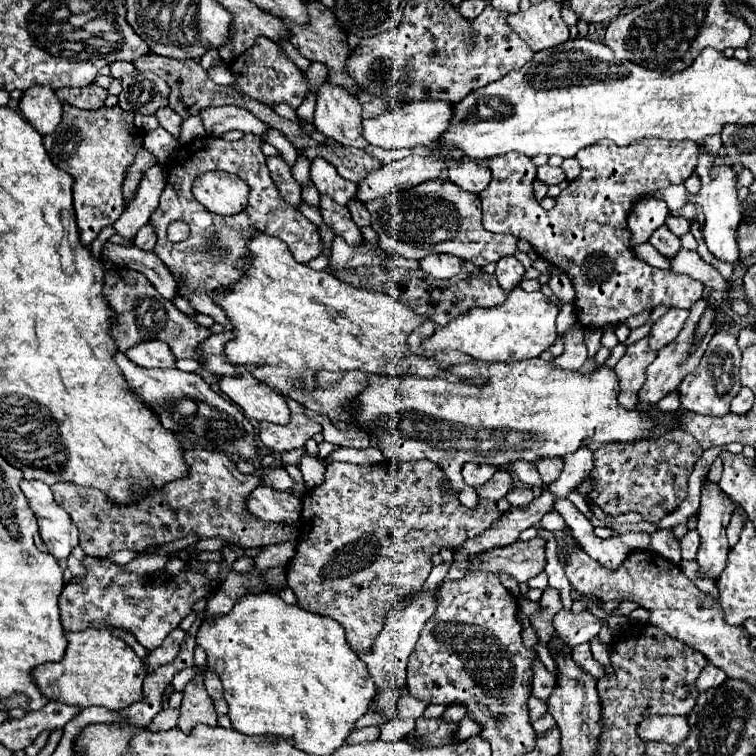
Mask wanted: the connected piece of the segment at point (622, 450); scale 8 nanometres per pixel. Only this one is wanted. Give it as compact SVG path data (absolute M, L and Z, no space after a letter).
M679 428L633 444L605 444L595 450L595 468L589 478L597 478L597 484L589 496L597 506L603 508L605 514L617 516L633 510L639 512L647 522L657 522L671 514L687 496L687 478L701 454L703 448L697 444L697 440Z

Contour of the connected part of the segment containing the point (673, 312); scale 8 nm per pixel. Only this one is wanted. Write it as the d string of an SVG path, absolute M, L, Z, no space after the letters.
M677 308L667 310L667 314L663 314L649 330L651 348L653 350L661 350L667 344L671 344L679 336L681 328L685 326L687 316L689 316L687 310L677 310Z

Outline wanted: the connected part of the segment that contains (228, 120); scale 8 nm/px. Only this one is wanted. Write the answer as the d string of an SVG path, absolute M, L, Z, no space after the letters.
M213 106L205 108L205 112L199 114L205 132L211 136L221 136L229 130L241 130L241 132L253 132L263 134L269 126L249 114L245 108L233 108L233 106Z

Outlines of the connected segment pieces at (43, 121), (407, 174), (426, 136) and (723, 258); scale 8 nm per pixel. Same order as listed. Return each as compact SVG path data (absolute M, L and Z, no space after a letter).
M33 86L23 92L19 108L25 120L41 134L47 136L61 124L61 100L49 86Z
M407 156L389 166L373 170L365 180L357 184L357 200L367 204L375 198L387 196L393 190L409 190L421 182L433 180L443 172L443 164L431 158Z
M423 100L423 102L409 102L401 106L399 110L383 112L377 118L363 120L363 136L369 144L379 148L415 148L415 146L427 146L435 142L447 128L451 120L451 106L443 100Z
M701 148L695 170L701 178L701 190L697 192L697 196L691 196L691 202L703 208L703 214L705 214L703 236L705 236L707 248L713 254L713 258L717 258L719 262L737 262L739 260L737 224L741 224L741 210L743 210L737 198L737 186L735 186L737 174L731 170L731 166L723 158L713 160L703 148Z

